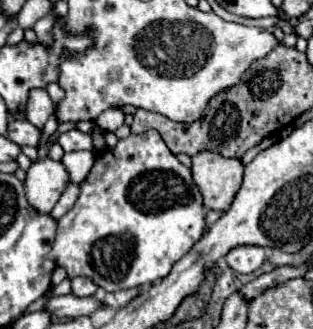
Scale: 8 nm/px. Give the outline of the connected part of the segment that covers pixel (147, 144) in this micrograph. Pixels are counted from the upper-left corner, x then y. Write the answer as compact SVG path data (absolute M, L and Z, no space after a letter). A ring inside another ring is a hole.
M156 130L130 134L118 140L114 148L96 154L96 162L80 184L80 196L74 206L58 220L50 258L66 268L68 278L84 276L106 292L134 288L156 278L168 276L178 262L204 234L204 204L200 190L192 182L190 168L182 166L168 150Z

